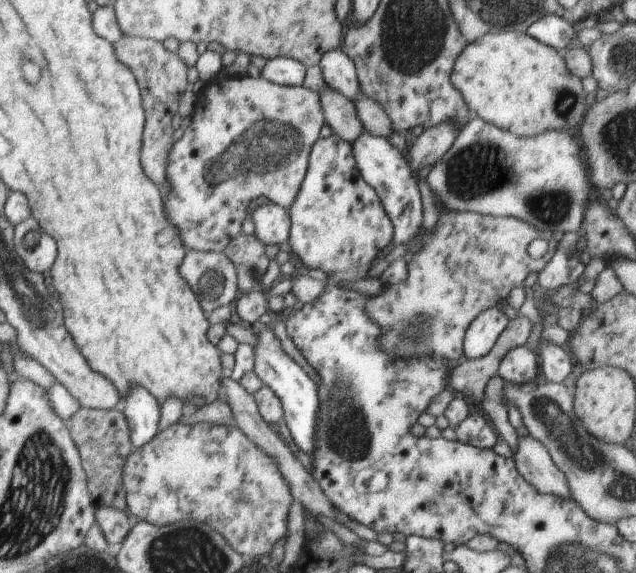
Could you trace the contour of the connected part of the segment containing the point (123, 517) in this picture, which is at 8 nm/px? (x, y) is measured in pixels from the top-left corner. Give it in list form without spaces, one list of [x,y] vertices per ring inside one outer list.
[[[97,503],[95,521],[101,527],[111,549],[117,549],[126,539],[133,525],[133,519],[123,511]]]

